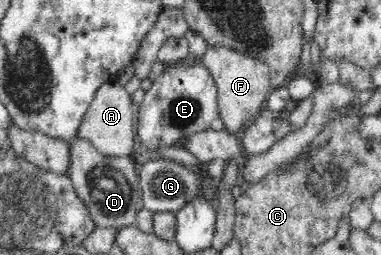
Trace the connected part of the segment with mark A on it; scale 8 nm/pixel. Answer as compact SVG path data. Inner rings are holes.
M117 80L105 82L103 86L99 86L79 124L78 137L90 140L94 147L105 156L131 157L133 142L135 142L133 126L135 126L136 114L131 100L126 87L119 84Z

